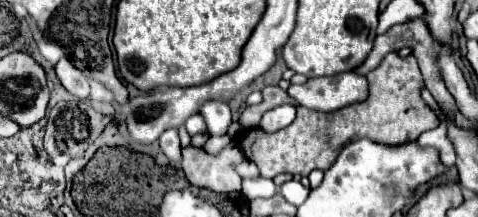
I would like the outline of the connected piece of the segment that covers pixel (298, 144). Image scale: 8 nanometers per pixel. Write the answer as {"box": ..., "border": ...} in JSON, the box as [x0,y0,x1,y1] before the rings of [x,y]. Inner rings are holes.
{"box":[236,52,440,178],"border":[[[390,52],[376,70],[368,72],[366,78],[370,84],[366,102],[322,114],[298,106],[296,118],[290,126],[274,134],[268,134],[262,128],[244,130],[236,138],[238,146],[242,148],[244,156],[260,168],[264,178],[274,178],[280,172],[308,176],[312,170],[326,172],[338,158],[338,152],[356,138],[370,138],[386,146],[402,146],[406,142],[418,140],[422,132],[432,130],[440,124],[436,112],[420,98],[420,88],[424,82],[414,56],[400,58],[396,52]]]}

